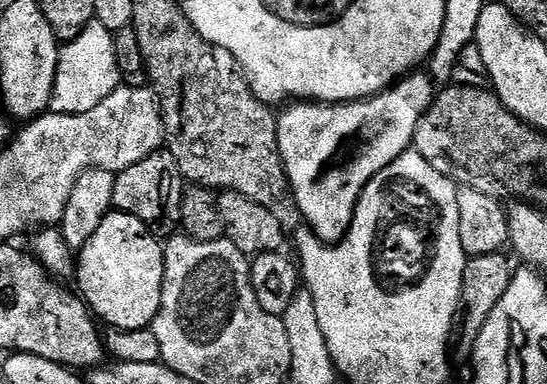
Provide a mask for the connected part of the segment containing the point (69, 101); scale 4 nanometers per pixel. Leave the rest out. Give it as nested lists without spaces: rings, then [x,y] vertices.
[[[95,19],[75,41],[67,41],[61,46],[54,98],[50,101],[53,112],[87,113],[92,107],[100,107],[100,103],[120,87],[123,78],[118,70],[118,49],[113,36],[110,26]]]

